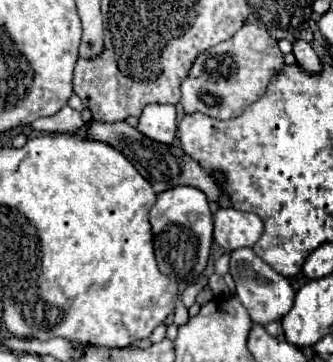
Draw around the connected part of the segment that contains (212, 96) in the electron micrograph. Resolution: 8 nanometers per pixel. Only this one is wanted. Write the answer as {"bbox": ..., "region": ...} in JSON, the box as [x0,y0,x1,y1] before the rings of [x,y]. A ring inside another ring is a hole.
{"bbox":[180,23,284,119],"region":[[[244,23],[230,39],[196,57],[188,77],[180,85],[180,105],[184,113],[200,111],[214,119],[238,117],[248,105],[264,95],[270,77],[280,71],[280,65],[284,65],[284,59],[276,39],[272,39],[264,27]]]}

